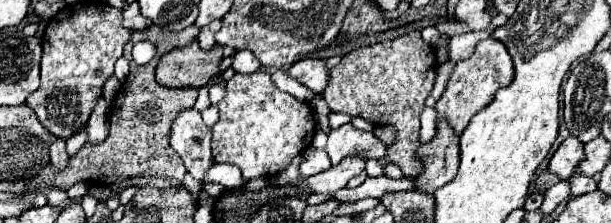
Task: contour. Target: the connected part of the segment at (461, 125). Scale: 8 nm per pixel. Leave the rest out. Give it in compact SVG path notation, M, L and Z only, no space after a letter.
M487 38L477 42L475 46L475 54L467 60L459 60L453 66L453 72L449 76L447 88L441 94L441 98L435 104L437 110L437 122L443 118L447 120L447 124L457 132L457 136L461 136L461 132L469 126L469 120L481 110L485 108L485 104L493 102L493 96L497 94L499 88L505 88L513 82L513 60L505 48L505 44L501 44L495 38Z

